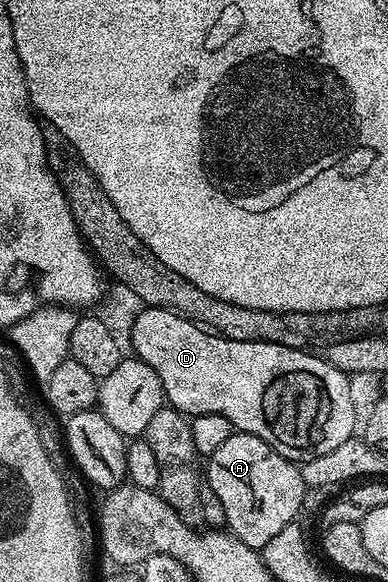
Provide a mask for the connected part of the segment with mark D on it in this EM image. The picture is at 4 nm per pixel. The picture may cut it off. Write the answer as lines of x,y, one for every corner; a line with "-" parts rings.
149,306
140,312
137,316
136,323
133,324
132,332
132,351
134,357
141,359
145,364
149,364
149,368
153,368
153,372
157,372
157,376
163,385
163,397
176,410
188,416
197,414
216,414
217,416
225,416
225,420
229,420
229,424
240,434
252,434
261,440
265,440
265,444
269,444
269,448
273,448
281,456
285,456
290,462
302,464
311,458
317,456
325,456
325,452
333,452
333,448
337,448
337,444
345,444
345,440
349,440
355,433
355,402
351,399
351,386
348,375
341,373
337,368
333,368
333,364
327,362
326,357
317,355
315,352
308,352
306,349
298,350
297,348
289,348
281,344
265,344
264,342
250,342
249,340
229,340
220,334
213,334
209,330
203,329
202,326
195,322
190,322
187,318
182,318
180,314
174,314
171,310
162,310
156,306

